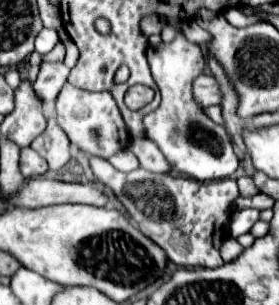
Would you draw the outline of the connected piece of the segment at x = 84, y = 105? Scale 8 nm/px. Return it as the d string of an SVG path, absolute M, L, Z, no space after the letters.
M64 85L58 101L56 101L56 113L58 113L58 123L66 131L68 139L82 151L108 159L120 151L124 151L130 143L130 135L126 129L126 123L118 111L116 101L108 91L104 93L88 93L80 91L72 85Z

